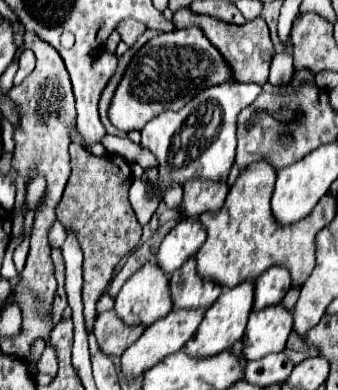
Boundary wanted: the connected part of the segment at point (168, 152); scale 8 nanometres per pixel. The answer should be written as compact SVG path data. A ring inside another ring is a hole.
M224 82L200 92L182 110L152 118L142 128L142 146L158 160L158 194L164 194L172 184L184 186L184 182L192 178L226 182L236 156L236 118L242 108L258 98L258 94L262 94L262 86L254 82Z

